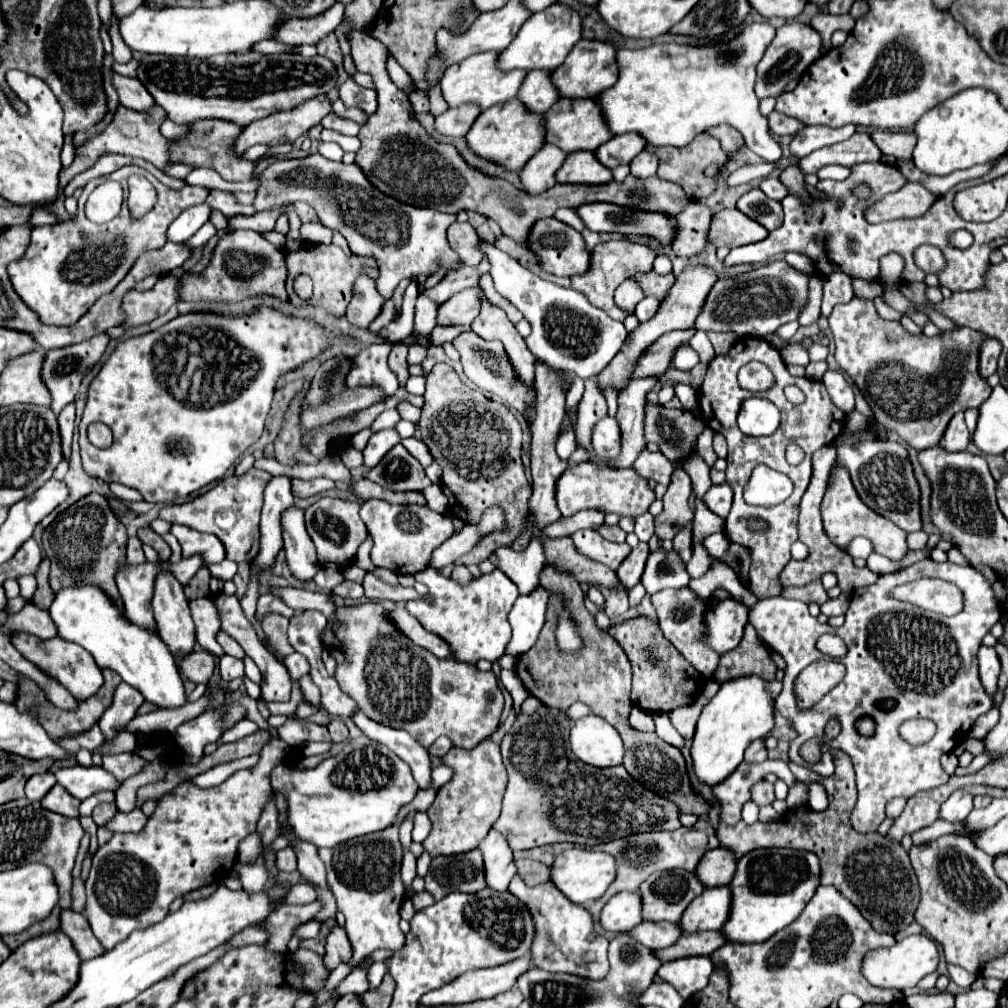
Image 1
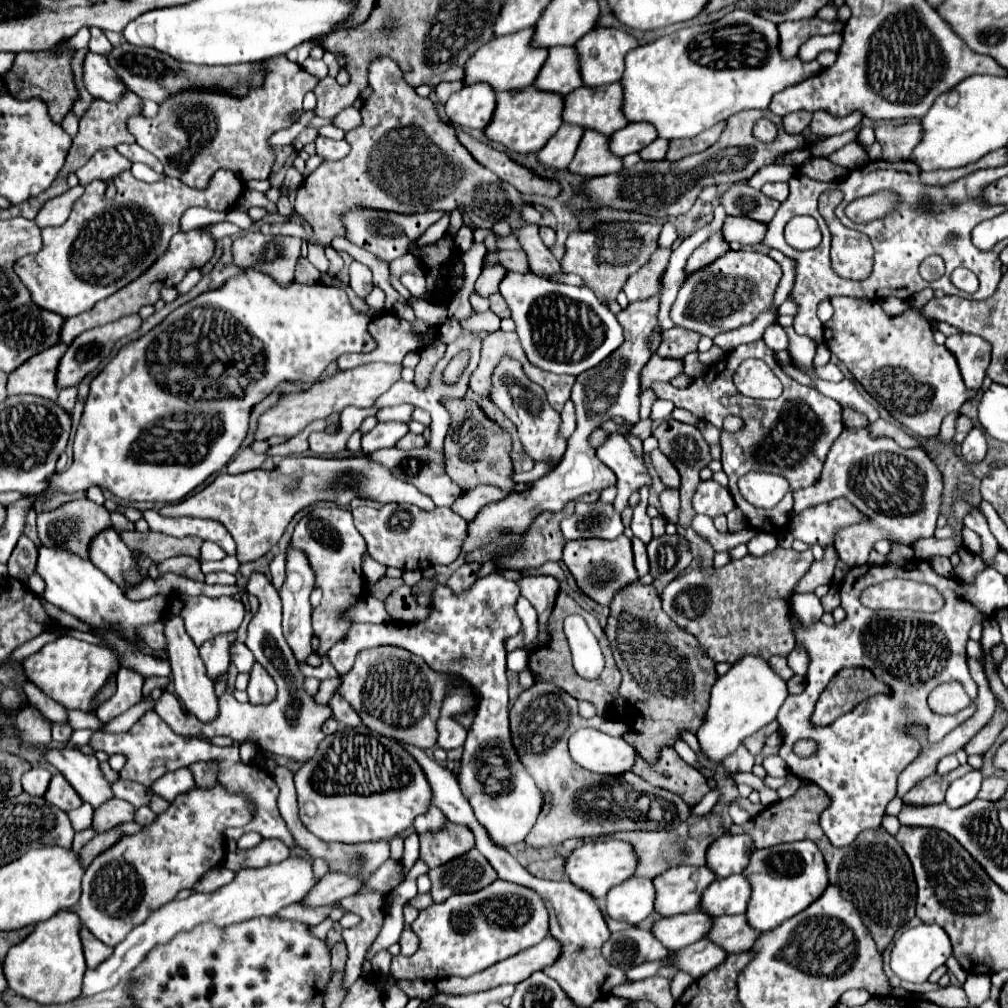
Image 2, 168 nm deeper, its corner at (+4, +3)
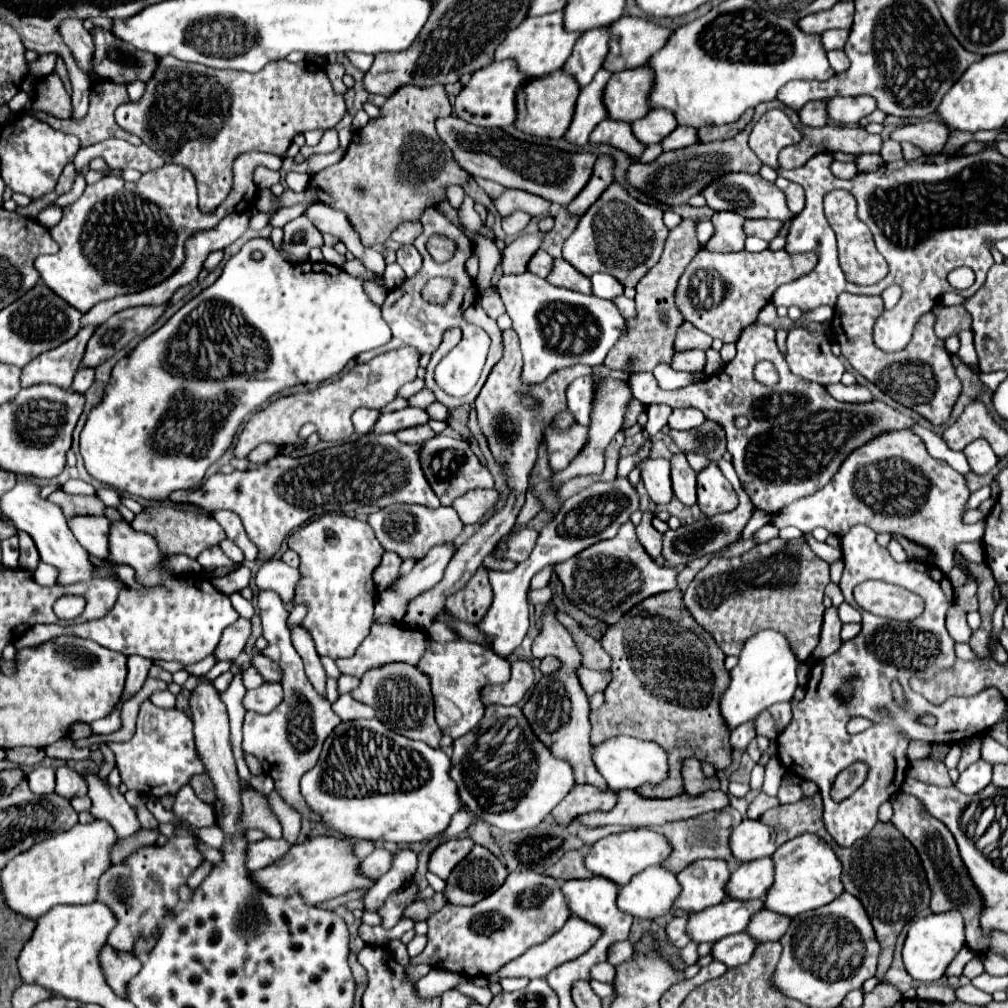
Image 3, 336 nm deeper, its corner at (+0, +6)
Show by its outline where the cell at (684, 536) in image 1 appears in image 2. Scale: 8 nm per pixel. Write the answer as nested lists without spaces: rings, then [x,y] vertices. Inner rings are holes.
[[[668,419],[666,423],[660,423],[660,425],[652,431],[652,435],[658,439],[658,445],[660,445],[658,449],[674,463],[674,467],[678,469],[678,473],[680,473],[680,477],[682,477],[682,483],[680,483],[680,501],[682,501],[680,525],[686,529],[686,527],[690,527],[690,523],[692,523],[692,519],[694,519],[694,515],[696,515],[690,499],[692,499],[692,495],[694,495],[694,491],[696,491],[696,487],[698,487],[698,483],[700,483],[700,469],[706,467],[706,465],[710,463],[710,459],[712,459],[712,457],[710,457],[710,451],[708,451],[708,445],[706,445],[706,441],[702,439],[702,433],[698,431],[698,427],[686,425],[686,423],[678,423],[678,421],[674,421],[674,419]]]

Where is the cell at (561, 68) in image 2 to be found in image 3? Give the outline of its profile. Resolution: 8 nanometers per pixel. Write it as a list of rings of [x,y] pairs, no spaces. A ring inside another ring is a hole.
[[[606,26],[588,30],[574,46],[572,56],[564,64],[564,72],[576,76],[580,86],[586,86],[592,82],[594,74],[602,68],[604,58],[608,54],[608,42],[610,42],[610,30]]]

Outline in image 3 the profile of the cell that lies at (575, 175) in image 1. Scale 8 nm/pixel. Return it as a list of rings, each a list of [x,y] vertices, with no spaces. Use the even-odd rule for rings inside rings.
[[[606,118],[604,122],[600,122],[596,126],[596,130],[592,130],[590,142],[612,144],[612,146],[632,154],[634,158],[640,158],[642,152],[646,150],[646,144],[636,140],[632,126],[628,122],[620,122],[620,120],[612,120],[612,118]]]

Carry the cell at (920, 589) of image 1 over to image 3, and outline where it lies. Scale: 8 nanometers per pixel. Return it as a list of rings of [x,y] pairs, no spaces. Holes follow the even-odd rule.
[[[864,582],[854,588],[854,598],[862,610],[882,618],[908,622],[924,612],[920,596],[888,582]]]

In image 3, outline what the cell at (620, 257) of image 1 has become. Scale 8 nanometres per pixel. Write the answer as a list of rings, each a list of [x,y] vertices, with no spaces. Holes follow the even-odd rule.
[[[612,184],[580,218],[576,230],[562,246],[562,256],[584,276],[606,272],[622,286],[634,288],[660,260],[666,236],[668,228],[662,222],[662,208],[632,198],[622,184]]]

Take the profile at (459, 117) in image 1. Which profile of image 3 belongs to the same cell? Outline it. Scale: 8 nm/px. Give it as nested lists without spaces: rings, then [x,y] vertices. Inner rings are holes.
[[[514,60],[492,62],[490,66],[484,66],[476,74],[472,74],[472,80],[456,96],[454,110],[458,118],[476,126],[484,126],[484,128],[510,126],[516,122],[516,90],[524,86],[528,80],[530,76],[520,72]],[[488,94],[494,94],[494,96],[488,96]]]

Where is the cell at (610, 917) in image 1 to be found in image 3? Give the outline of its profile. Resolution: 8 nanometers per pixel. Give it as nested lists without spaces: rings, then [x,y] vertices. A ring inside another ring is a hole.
[[[652,866],[620,888],[618,906],[636,918],[654,920],[670,912],[678,894],[680,884],[676,874],[664,866]]]

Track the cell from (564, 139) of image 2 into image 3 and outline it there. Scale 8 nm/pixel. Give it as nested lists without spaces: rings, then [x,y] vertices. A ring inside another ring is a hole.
[[[600,68],[596,72],[594,80],[580,90],[574,120],[572,120],[570,128],[568,128],[568,132],[564,134],[564,138],[568,142],[584,146],[588,142],[590,132],[608,116],[602,94],[604,94],[604,88],[606,88],[610,76],[612,76],[612,72]]]

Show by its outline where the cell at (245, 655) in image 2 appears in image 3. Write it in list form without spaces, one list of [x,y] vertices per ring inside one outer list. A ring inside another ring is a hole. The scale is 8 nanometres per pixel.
[[[262,654],[260,656],[254,656],[254,666],[266,678],[266,682],[282,682],[282,678],[284,678],[282,668],[276,662],[272,662],[270,658],[262,656]]]

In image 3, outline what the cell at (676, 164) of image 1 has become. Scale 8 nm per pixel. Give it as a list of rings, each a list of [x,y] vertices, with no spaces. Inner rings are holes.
[[[748,110],[736,124],[724,124],[724,126],[704,126],[700,128],[700,142],[712,142],[712,140],[726,140],[736,136],[750,120],[752,120],[754,110]]]

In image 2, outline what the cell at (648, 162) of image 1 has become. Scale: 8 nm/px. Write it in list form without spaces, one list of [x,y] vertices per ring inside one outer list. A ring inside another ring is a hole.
[[[656,139],[656,141],[652,141],[648,147],[644,147],[640,151],[640,159],[642,161],[662,161],[666,147],[668,147],[666,139]]]

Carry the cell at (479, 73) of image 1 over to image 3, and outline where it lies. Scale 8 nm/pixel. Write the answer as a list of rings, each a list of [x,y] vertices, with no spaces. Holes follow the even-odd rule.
[[[564,10],[544,14],[538,18],[528,16],[528,20],[524,20],[524,24],[520,24],[520,28],[514,28],[512,32],[508,32],[504,44],[500,44],[500,48],[496,48],[496,60],[514,58],[522,72],[530,74],[532,78],[542,78],[564,66],[564,62],[572,54],[572,48],[580,36],[582,36],[582,32],[568,32],[564,28]]]

